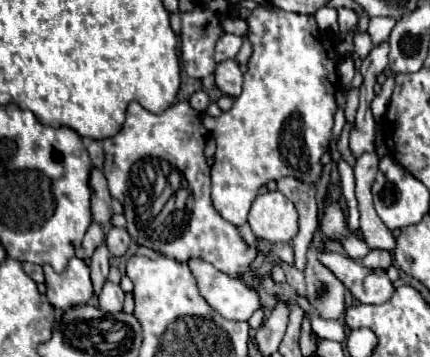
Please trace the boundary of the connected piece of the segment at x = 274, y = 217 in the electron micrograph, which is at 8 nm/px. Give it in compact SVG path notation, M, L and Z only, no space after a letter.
M281 192L259 194L249 210L249 224L257 238L271 244L291 242L297 234L297 210Z

